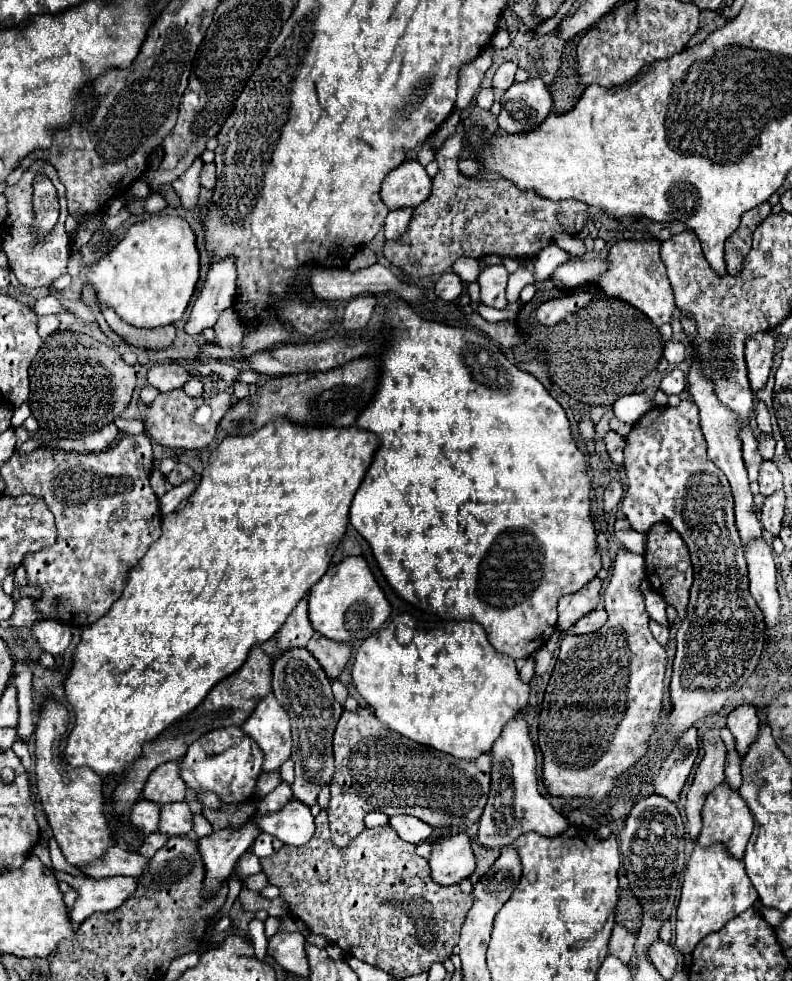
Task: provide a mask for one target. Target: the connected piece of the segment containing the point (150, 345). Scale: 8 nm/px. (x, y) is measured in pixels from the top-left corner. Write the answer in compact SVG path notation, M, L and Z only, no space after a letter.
M111 309L103 311L103 317L107 321L107 325L123 335L131 345L135 345L141 351L161 351L167 349L171 345L171 339L175 337L175 329L171 325L165 327L155 327L155 329L139 329L139 327L131 327L127 323L121 323L117 313L113 313Z

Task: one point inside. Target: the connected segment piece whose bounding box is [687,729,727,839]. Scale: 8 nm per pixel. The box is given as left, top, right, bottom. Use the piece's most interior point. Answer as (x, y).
(709, 774)

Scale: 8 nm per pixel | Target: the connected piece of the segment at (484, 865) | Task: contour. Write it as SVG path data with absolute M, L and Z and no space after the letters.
M473 845L473 853L475 853L475 859L477 859L477 867L469 875L469 881L475 885L481 879L481 875L491 869L491 865L497 861L497 857L501 855L501 851L497 851L497 849L483 849L479 845Z

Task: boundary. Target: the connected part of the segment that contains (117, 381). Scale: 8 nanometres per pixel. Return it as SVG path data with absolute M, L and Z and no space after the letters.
M55 331L49 335L29 367L31 393L27 405L31 407L33 417L45 433L53 439L77 439L81 435L93 433L95 427L101 429L107 423L115 421L121 411L129 405L131 393L135 387L135 369L127 365L115 347L109 347L101 341L93 341L87 333L81 331Z

